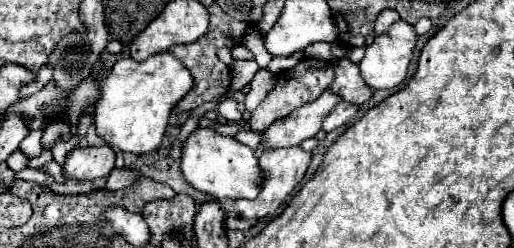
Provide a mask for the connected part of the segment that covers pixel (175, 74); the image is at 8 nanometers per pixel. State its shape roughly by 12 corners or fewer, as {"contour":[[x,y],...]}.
{"contour":[[171,53],[119,59],[95,127],[111,147],[159,149],[193,75]]}

